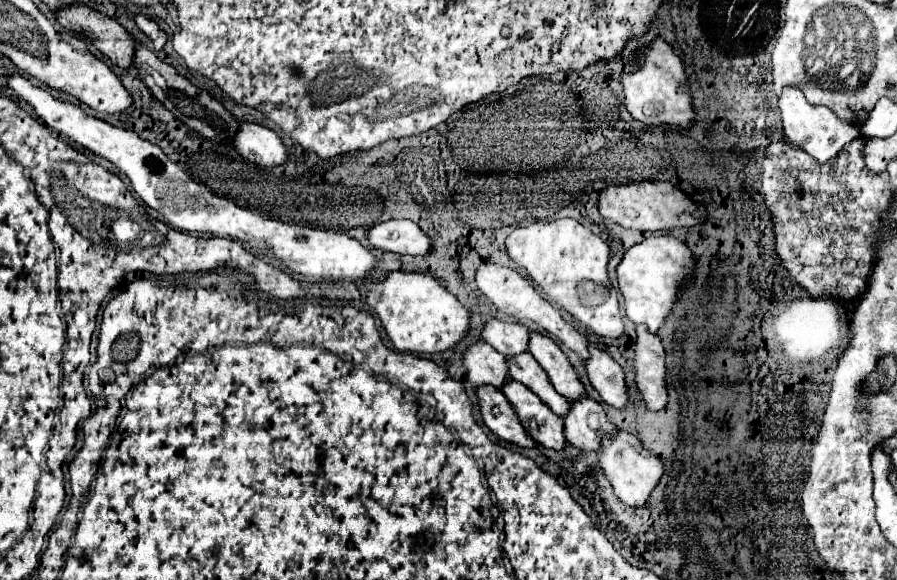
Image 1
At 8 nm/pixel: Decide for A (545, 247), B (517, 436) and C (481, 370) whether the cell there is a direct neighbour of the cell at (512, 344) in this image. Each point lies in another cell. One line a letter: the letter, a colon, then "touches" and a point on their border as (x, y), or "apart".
A: apart
B: apart
C: touches (495, 349)

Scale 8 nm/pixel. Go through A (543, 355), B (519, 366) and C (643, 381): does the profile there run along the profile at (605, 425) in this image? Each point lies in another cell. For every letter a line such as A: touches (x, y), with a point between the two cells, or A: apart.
A: touches (578, 400)
B: touches (568, 411)
C: apart

